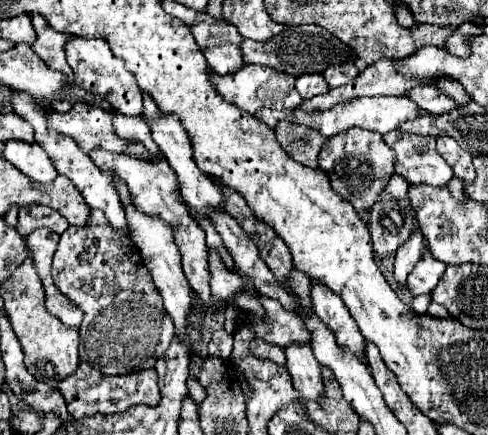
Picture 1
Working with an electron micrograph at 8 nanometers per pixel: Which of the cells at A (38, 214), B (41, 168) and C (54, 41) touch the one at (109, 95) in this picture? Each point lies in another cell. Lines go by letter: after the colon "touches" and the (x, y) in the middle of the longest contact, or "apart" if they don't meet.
A: apart
B: apart
C: touches (67, 60)

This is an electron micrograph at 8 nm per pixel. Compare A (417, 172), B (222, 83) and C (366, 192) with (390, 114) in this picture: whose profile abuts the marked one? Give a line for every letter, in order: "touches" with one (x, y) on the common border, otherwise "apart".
A: touches (390, 129)
B: touches (275, 108)
C: touches (357, 127)

